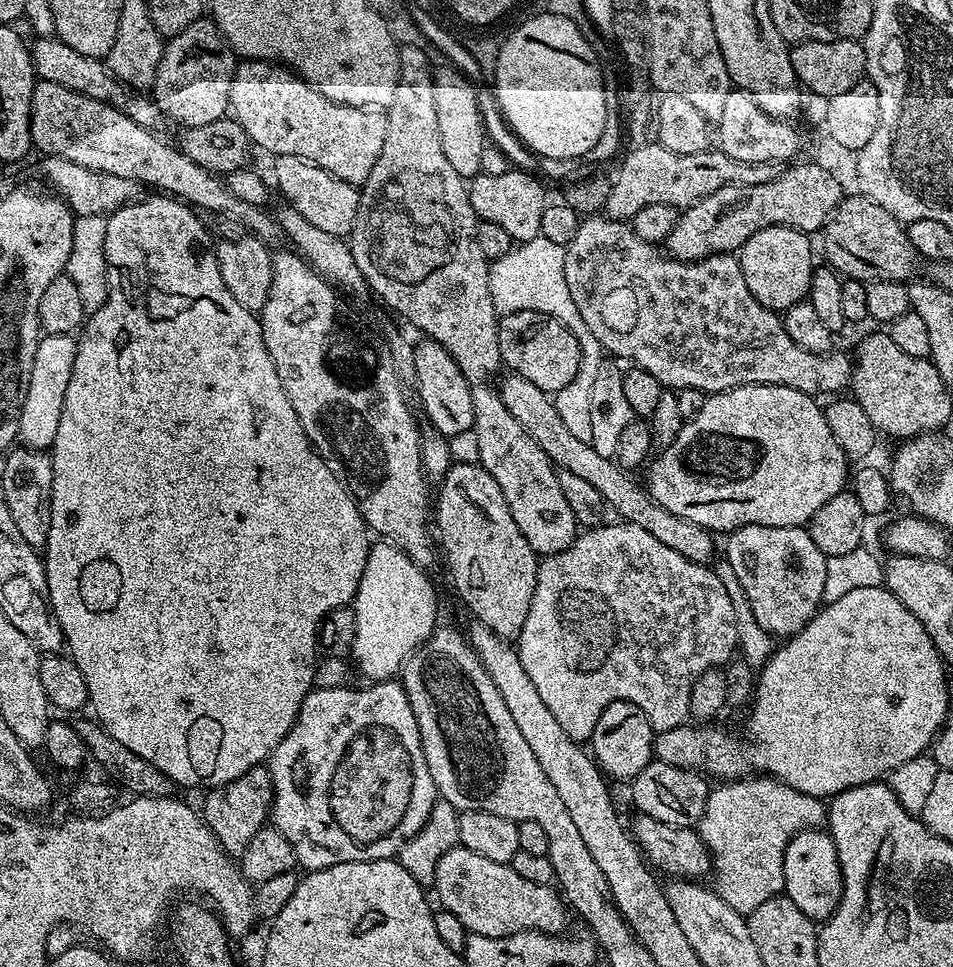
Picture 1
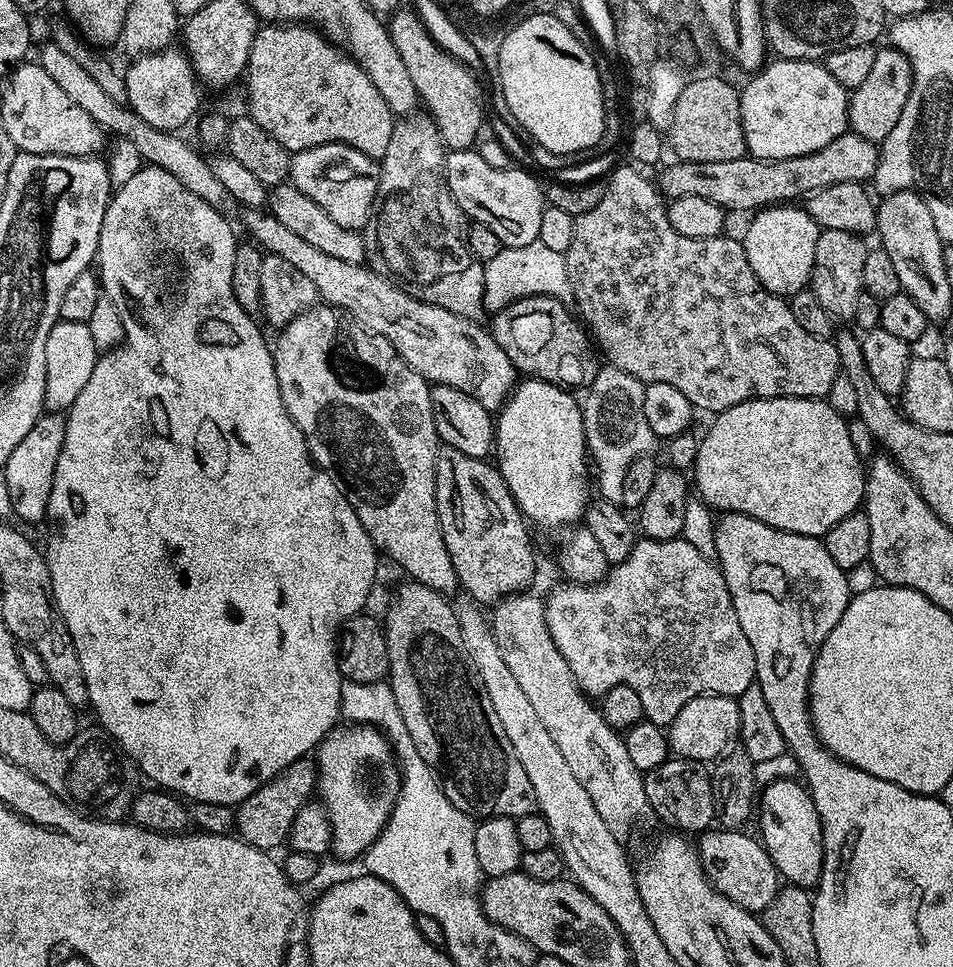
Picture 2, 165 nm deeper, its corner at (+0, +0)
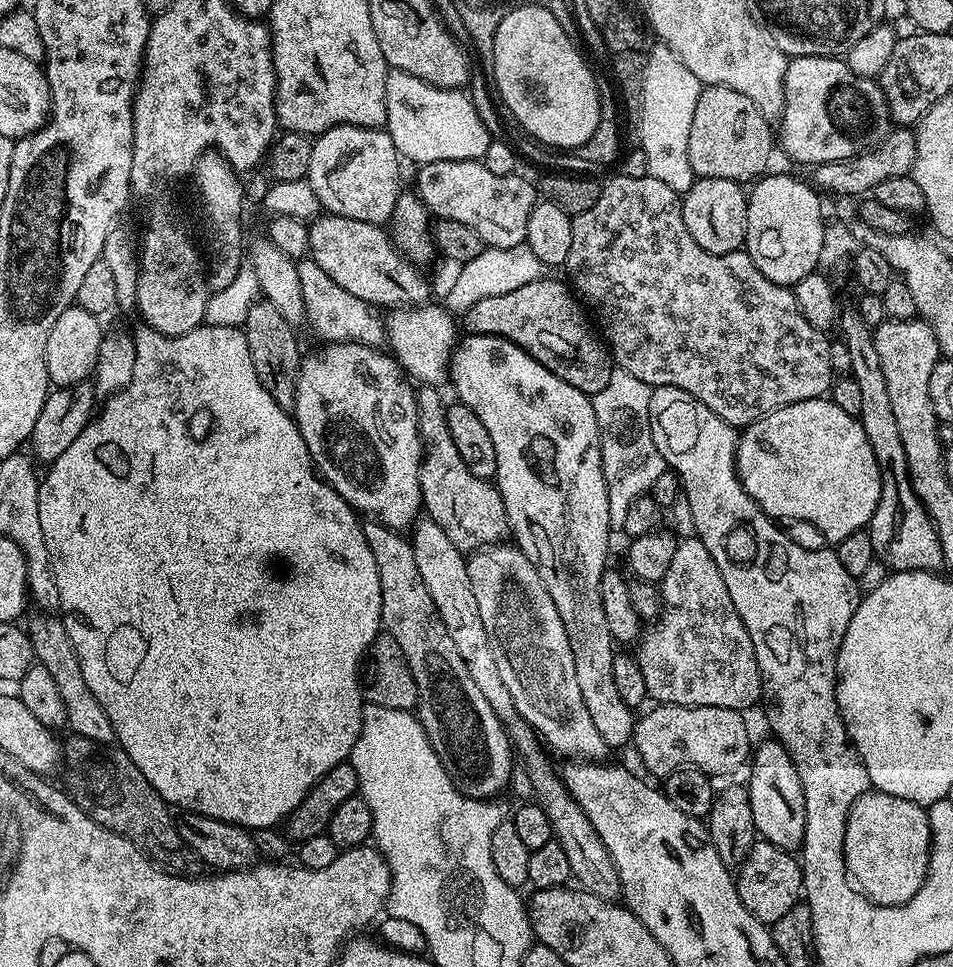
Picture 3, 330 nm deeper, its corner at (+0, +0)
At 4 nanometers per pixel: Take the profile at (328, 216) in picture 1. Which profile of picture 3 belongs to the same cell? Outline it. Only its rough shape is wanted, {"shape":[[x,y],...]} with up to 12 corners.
{"shape":[[386,130],[312,140],[306,181],[325,213],[384,226],[402,191]]}

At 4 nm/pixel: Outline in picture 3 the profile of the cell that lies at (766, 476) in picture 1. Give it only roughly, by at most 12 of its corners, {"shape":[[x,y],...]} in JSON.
{"shape":[[831,398],[739,433],[736,473],[829,545],[882,494],[859,419]]}

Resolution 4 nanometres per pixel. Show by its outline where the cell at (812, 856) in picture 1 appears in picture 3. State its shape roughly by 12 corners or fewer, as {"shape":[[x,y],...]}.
{"shape":[[784,745],[757,748],[746,781],[759,839],[803,845],[806,798]]}

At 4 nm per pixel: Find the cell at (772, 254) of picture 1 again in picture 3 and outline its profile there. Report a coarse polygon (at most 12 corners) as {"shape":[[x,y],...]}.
{"shape":[[765,175],[747,193],[743,247],[770,282],[819,265],[821,193]]}

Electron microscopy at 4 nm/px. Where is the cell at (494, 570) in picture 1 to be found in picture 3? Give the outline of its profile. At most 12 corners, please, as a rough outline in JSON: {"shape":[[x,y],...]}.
{"shape":[[435,387],[420,407],[427,519],[475,554],[509,535],[495,483],[466,470]]}

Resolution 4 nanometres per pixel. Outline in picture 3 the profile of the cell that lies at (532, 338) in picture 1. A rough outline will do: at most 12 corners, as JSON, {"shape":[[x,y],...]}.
{"shape":[[541,278],[482,298],[467,331],[501,336],[589,398],[614,361],[581,301]]}

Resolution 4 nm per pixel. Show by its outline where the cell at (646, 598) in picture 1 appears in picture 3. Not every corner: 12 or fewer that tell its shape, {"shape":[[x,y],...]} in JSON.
{"shape":[[681,539],[634,659],[657,705],[745,710],[750,634]]}

